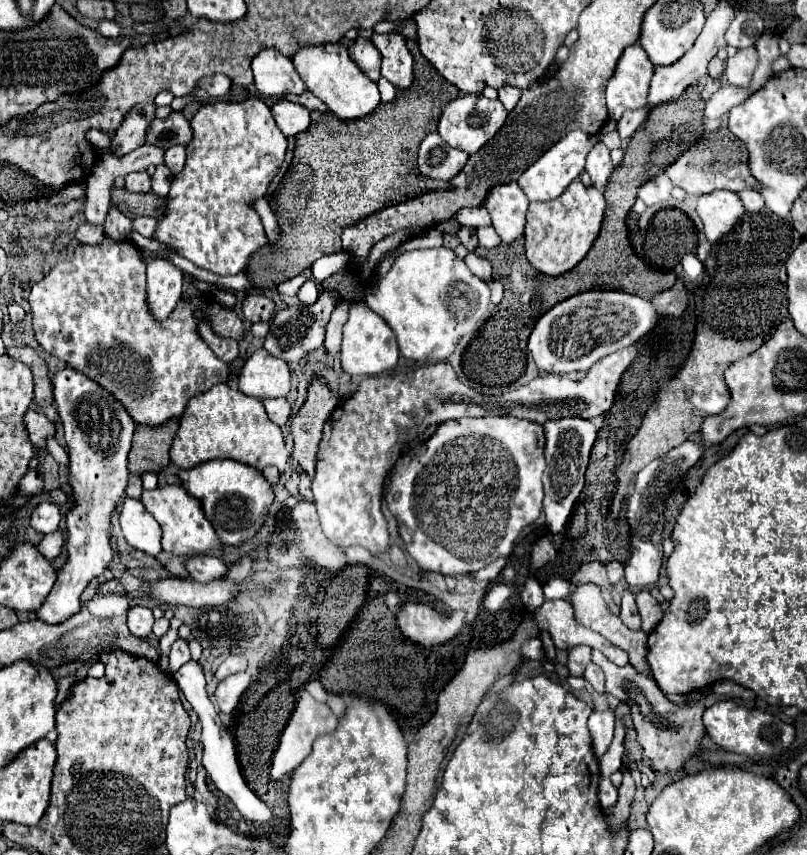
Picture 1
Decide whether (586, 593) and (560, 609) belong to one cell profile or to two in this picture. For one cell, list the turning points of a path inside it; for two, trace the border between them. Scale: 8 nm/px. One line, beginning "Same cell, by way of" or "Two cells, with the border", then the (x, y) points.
Two cells, with the border (571, 601), (575, 620), (582, 627), (602, 634), (607, 640), (610, 640), (610, 643), (625, 650), (629, 661)

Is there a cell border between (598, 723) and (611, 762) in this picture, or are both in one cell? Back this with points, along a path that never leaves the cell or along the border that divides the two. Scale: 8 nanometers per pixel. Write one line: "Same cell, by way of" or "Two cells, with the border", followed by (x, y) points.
Two cells, with the border (599, 761), (607, 753), (607, 750), (609, 749), (611, 742), (613, 741), (615, 724), (617, 721)

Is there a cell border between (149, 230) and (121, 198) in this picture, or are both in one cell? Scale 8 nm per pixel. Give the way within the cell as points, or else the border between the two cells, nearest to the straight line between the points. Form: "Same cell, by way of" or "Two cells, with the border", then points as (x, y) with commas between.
Two cells, with the border (132, 221), (140, 219), (140, 217), (153, 217), (156, 218), (158, 221)

